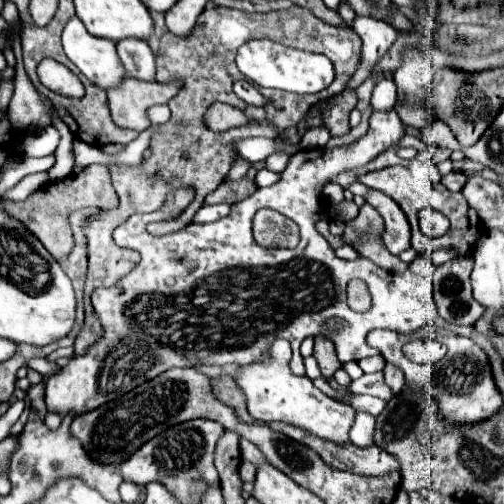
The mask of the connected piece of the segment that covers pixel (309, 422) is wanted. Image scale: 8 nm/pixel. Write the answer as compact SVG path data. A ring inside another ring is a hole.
M276 339L270 345L270 357L242 365L238 373L234 375L236 385L242 389L246 397L248 413L256 421L284 421L296 427L302 427L322 439L336 441L336 443L348 443L348 431L354 423L354 409L342 401L336 401L328 395L324 395L320 389L312 385L308 377L298 377L290 371L290 343L284 339Z

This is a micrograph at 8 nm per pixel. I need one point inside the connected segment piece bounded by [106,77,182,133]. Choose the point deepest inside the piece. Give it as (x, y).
(128, 102)

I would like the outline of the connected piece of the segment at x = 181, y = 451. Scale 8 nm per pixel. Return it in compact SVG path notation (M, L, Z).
M192 419L180 425L166 429L162 435L156 435L146 445L142 445L126 463L122 463L120 473L126 481L136 485L148 485L152 481L160 481L166 485L170 493L174 493L182 503L198 503L202 491L208 485L218 485L218 473L214 467L214 445L218 435L224 433L224 427L210 419Z

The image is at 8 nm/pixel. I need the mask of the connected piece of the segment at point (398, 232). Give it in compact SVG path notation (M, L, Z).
M368 189L364 199L384 219L386 231L384 231L382 239L384 239L384 245L388 247L388 251L394 255L400 255L404 249L408 249L410 247L410 223L408 223L404 211L398 207L398 203L392 197L388 197L376 189Z

